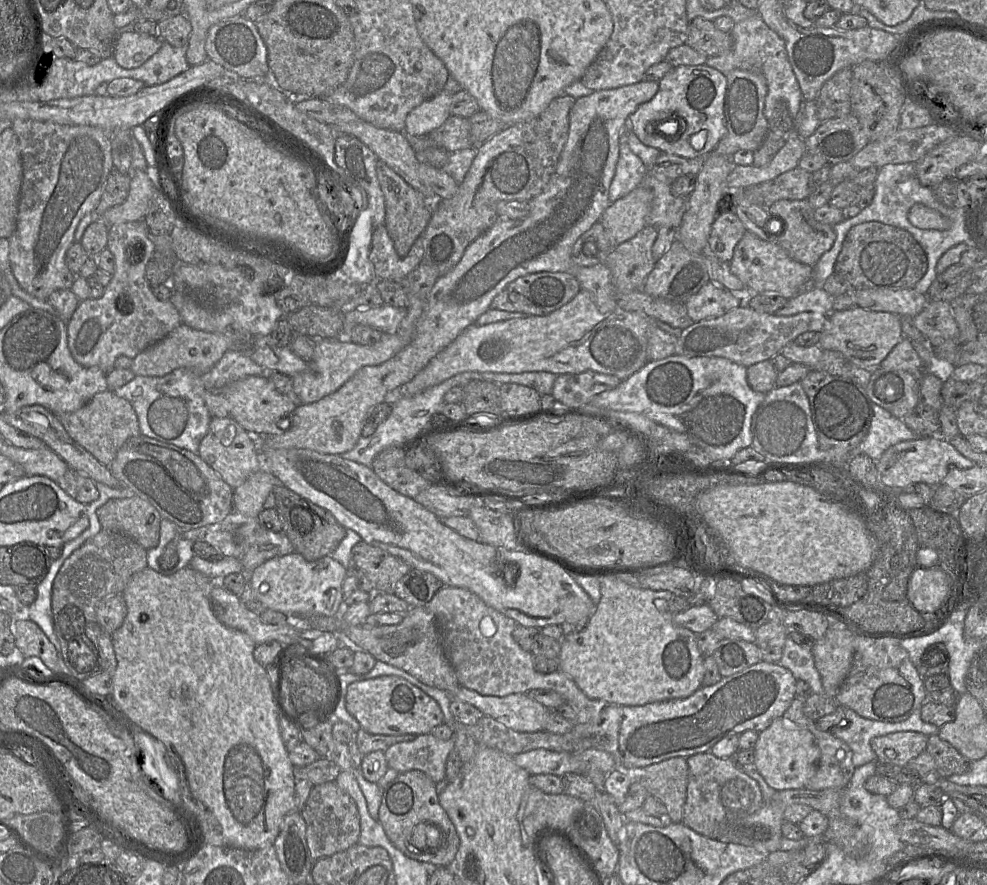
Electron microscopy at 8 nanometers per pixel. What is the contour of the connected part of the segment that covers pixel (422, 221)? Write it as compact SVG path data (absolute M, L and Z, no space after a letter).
M377 159L376 173L382 192L385 197L384 225L394 242L394 247L400 257L405 257L414 242L427 227L432 216L432 205L422 193L409 185L384 161Z

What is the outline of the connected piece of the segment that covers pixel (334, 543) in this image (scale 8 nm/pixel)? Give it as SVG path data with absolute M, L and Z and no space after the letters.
M277 484L272 493L276 501L275 508L284 520L284 534L290 540L294 552L308 561L316 561L331 555L336 550L346 535L346 528L329 511L303 498L283 484Z

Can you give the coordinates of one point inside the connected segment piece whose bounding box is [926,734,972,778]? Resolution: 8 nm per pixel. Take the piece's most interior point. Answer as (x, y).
(948, 760)

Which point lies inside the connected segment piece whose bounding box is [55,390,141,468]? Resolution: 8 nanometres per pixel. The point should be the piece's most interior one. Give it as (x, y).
(102, 426)

